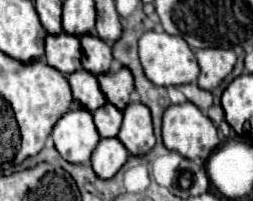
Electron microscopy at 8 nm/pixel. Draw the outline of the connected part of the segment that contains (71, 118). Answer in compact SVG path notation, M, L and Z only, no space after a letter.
M84 107L64 113L52 129L52 139L60 155L70 163L90 163L90 155L98 145L98 129L92 113Z

